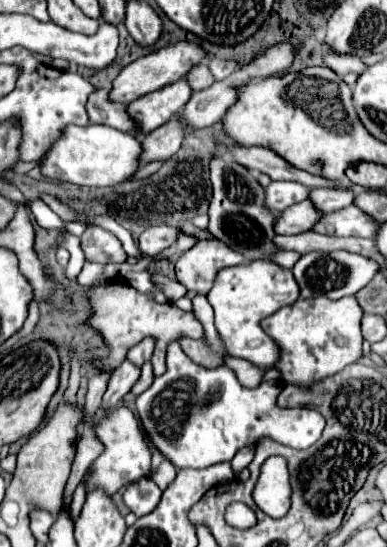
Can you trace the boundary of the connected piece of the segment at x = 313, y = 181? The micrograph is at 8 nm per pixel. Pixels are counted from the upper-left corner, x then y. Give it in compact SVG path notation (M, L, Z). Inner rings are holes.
M232 145L228 149L232 157L242 163L248 169L258 169L270 179L284 179L284 181L300 181L306 183L308 187L340 187L340 183L328 183L328 179L322 179L318 175L310 175L306 171L294 169L288 161L284 161L280 155L276 155L272 149L266 147L242 147L242 145Z

